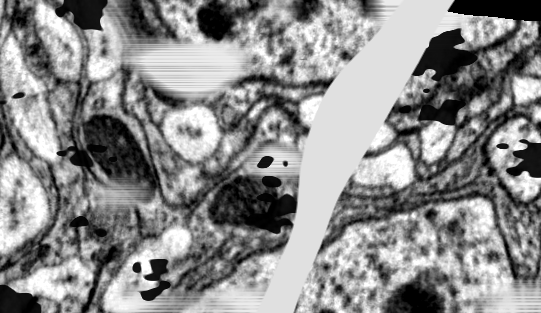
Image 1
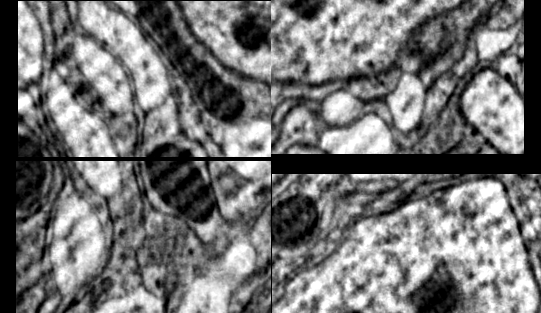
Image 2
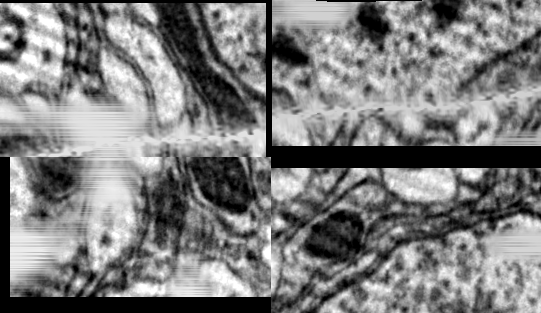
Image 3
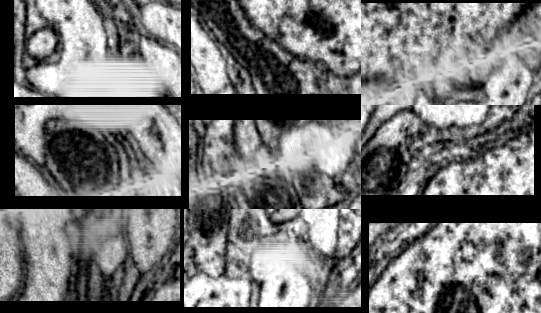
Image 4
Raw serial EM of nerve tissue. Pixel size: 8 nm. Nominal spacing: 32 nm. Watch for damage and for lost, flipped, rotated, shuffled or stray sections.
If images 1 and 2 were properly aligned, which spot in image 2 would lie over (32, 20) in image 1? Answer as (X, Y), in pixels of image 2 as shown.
(71, 55)

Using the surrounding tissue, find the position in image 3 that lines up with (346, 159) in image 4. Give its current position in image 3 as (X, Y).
(296, 189)

